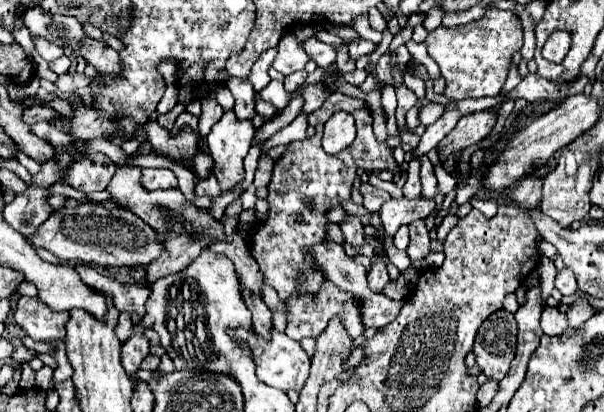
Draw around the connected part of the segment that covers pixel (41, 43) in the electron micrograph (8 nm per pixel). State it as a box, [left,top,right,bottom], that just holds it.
[35,38,63,62]

